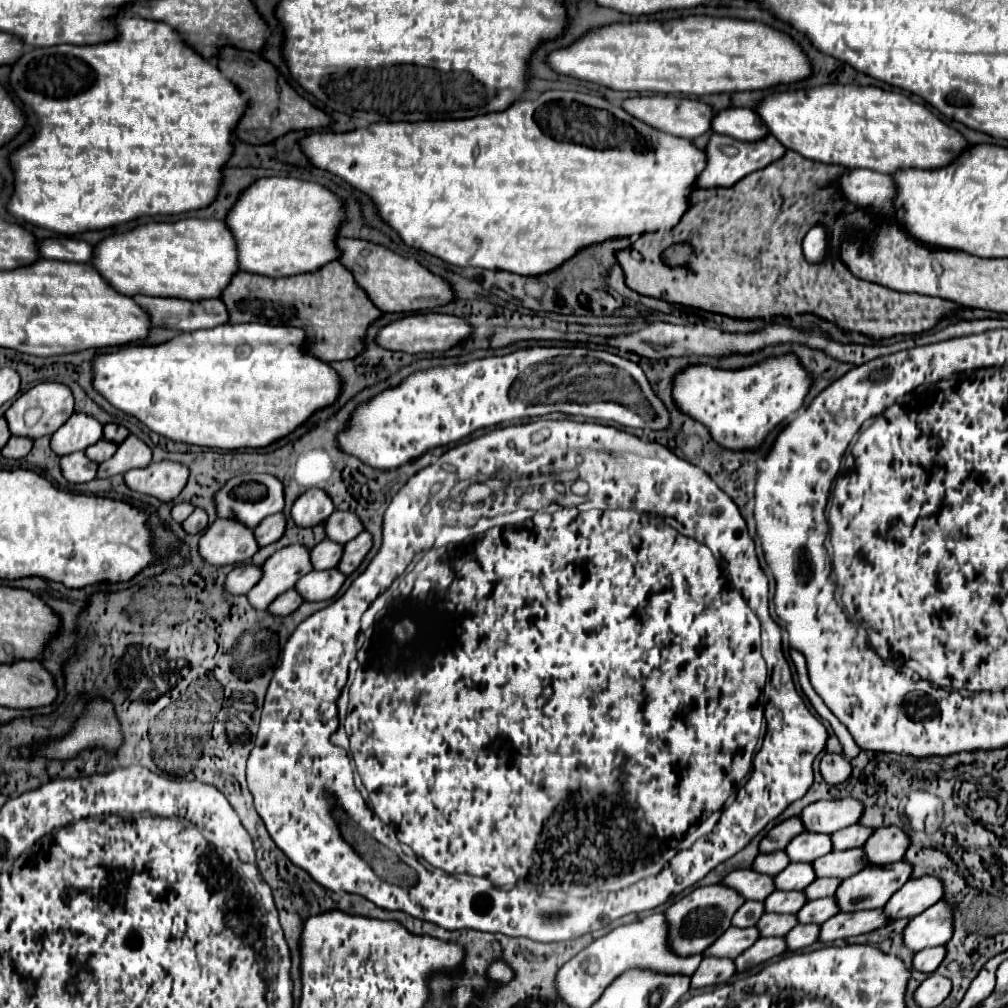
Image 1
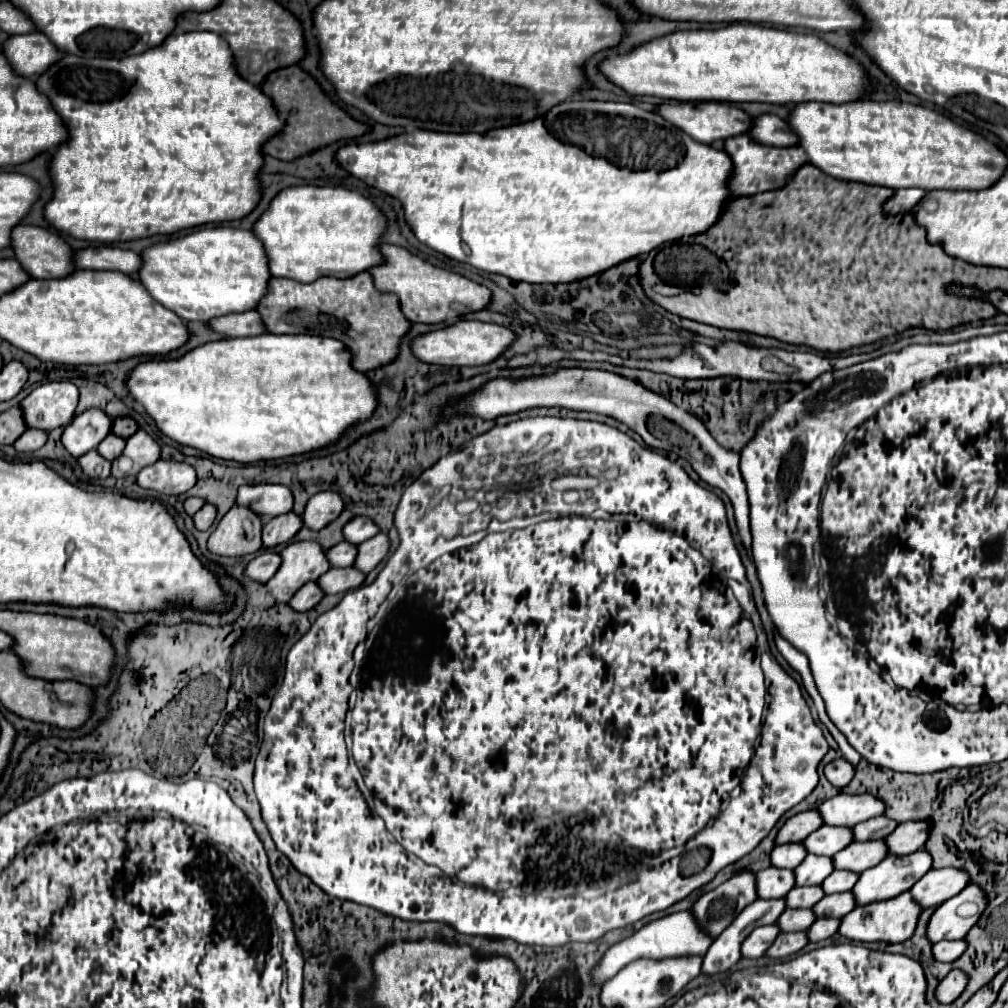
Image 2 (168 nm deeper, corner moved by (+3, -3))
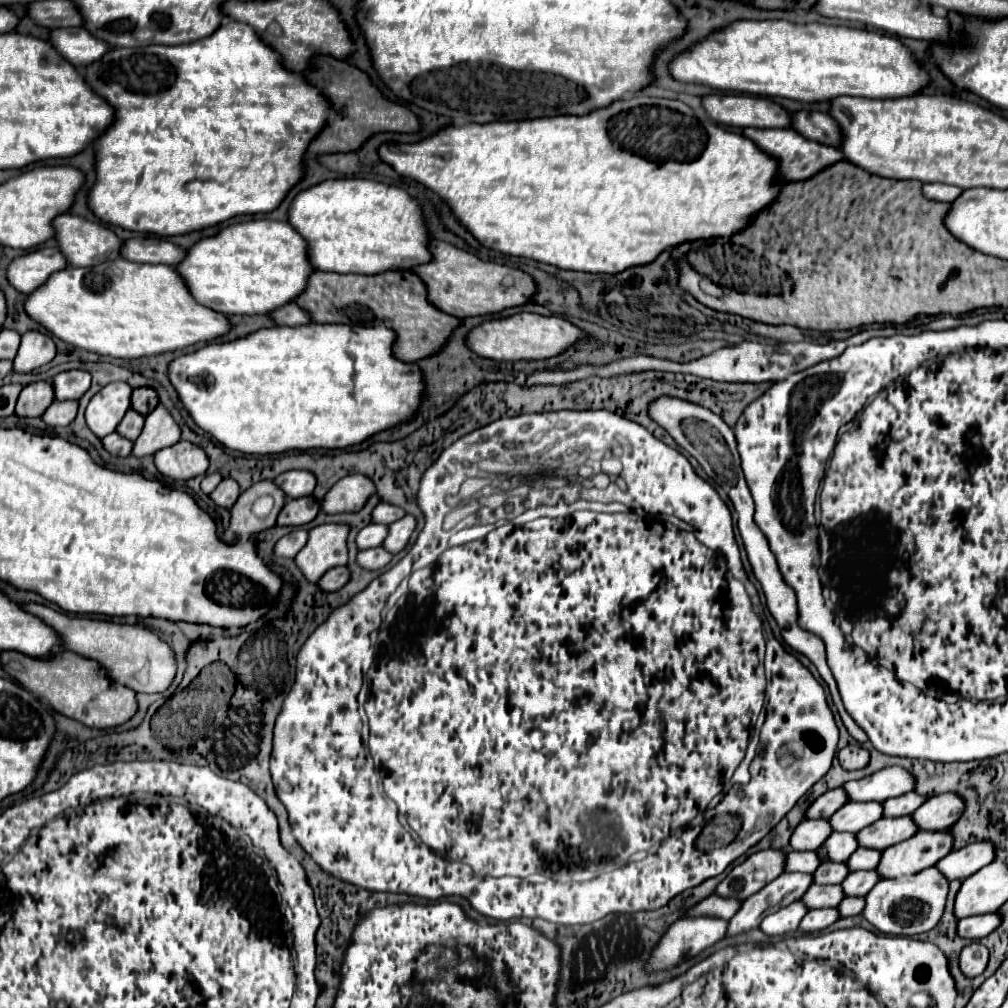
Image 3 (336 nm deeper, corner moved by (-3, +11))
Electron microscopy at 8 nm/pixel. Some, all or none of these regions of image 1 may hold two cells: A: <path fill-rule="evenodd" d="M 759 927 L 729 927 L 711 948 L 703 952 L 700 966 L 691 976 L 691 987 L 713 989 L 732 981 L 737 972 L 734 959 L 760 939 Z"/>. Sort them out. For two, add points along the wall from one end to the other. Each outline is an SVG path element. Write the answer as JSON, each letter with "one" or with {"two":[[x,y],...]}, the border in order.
{"A":{"two":[[704,957],[728,957],[732,960]]}}

